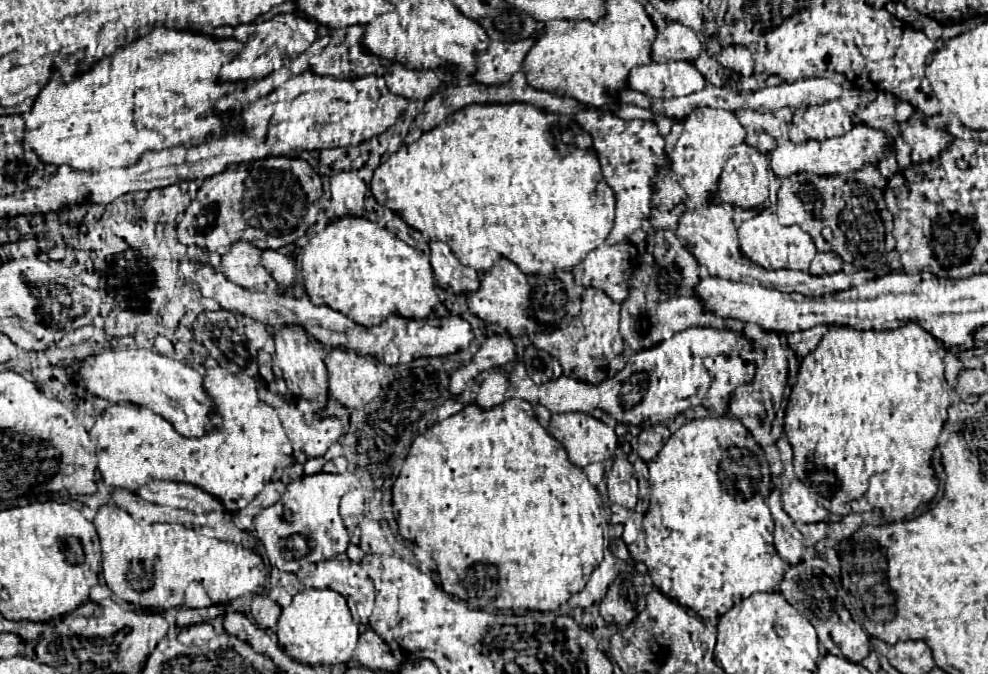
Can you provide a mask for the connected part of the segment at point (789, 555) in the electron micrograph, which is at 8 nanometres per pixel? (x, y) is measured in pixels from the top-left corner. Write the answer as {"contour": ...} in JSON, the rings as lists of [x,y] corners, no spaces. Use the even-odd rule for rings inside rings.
{"contour":[[[780,487],[770,491],[768,497],[768,505],[774,517],[774,545],[776,545],[776,553],[780,553],[780,557],[786,563],[798,563],[802,559],[802,551],[804,551],[804,539],[802,533],[798,531],[796,523],[784,513],[782,509],[782,501],[780,501]]]}

